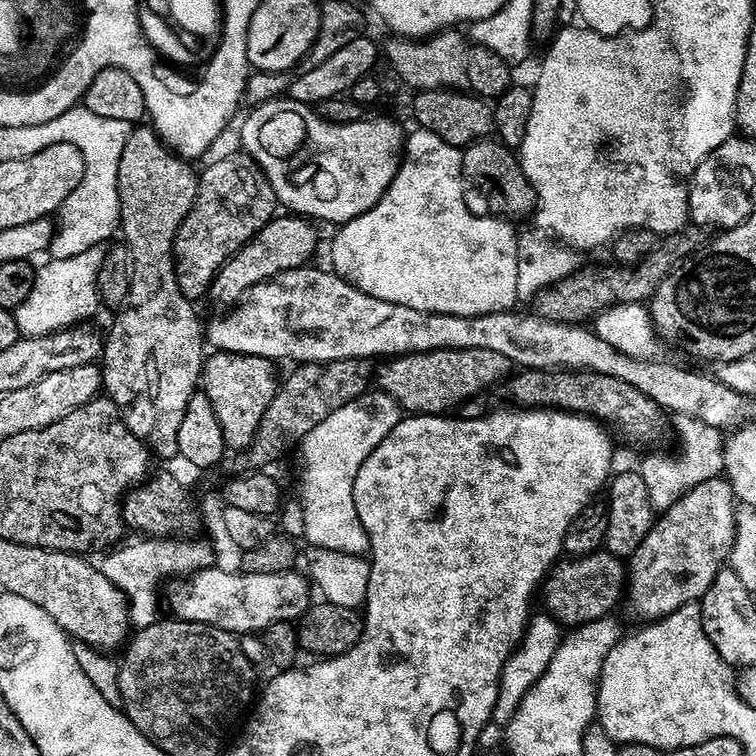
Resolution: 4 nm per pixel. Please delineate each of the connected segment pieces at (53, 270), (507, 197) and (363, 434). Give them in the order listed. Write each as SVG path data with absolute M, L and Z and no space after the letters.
M87 251L70 254L70 258L48 258L45 264L35 263L25 297L6 312L8 324L15 335L32 336L35 332L47 332L50 328L58 327L67 320L83 317L90 301L93 259L93 253Z
M496 138L473 140L462 152L464 187L473 212L486 216L513 218L519 212L531 213L534 208L532 183L520 165L520 157L511 147Z
M383 399L367 400L352 400L346 406L338 406L334 414L322 418L322 422L318 422L314 427L299 429L298 437L300 436L302 452L300 464L308 464L308 526L302 530L302 536L309 540L307 543L311 547L344 551L346 554L360 556L368 552L368 535L356 513L352 487L362 462L374 450L374 446L378 446L378 442L382 442L382 438L390 434L392 424L380 417L384 412Z

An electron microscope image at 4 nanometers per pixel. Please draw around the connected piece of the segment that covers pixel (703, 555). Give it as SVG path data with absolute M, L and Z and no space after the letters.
M724 478L704 480L695 484L682 496L677 496L664 513L659 513L652 528L642 538L638 550L630 557L630 571L626 576L626 600L645 621L659 620L661 616L670 614L681 608L683 604L699 601L706 594L710 582L725 567L728 555L732 552L732 543L736 537L736 514L732 486Z

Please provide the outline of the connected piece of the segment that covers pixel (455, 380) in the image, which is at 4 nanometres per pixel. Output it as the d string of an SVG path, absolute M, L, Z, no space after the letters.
M435 348L432 352L407 352L404 356L393 356L385 359L378 368L378 384L389 401L397 400L408 414L448 414L459 406L463 400L479 394L483 388L503 381L509 375L510 361L502 354L485 348Z

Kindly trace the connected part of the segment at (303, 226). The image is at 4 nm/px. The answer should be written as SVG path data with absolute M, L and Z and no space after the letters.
M280 214L265 221L244 243L226 258L222 266L222 277L228 284L236 284L239 289L246 289L251 284L271 275L299 269L316 248L316 232L313 223L298 215Z

